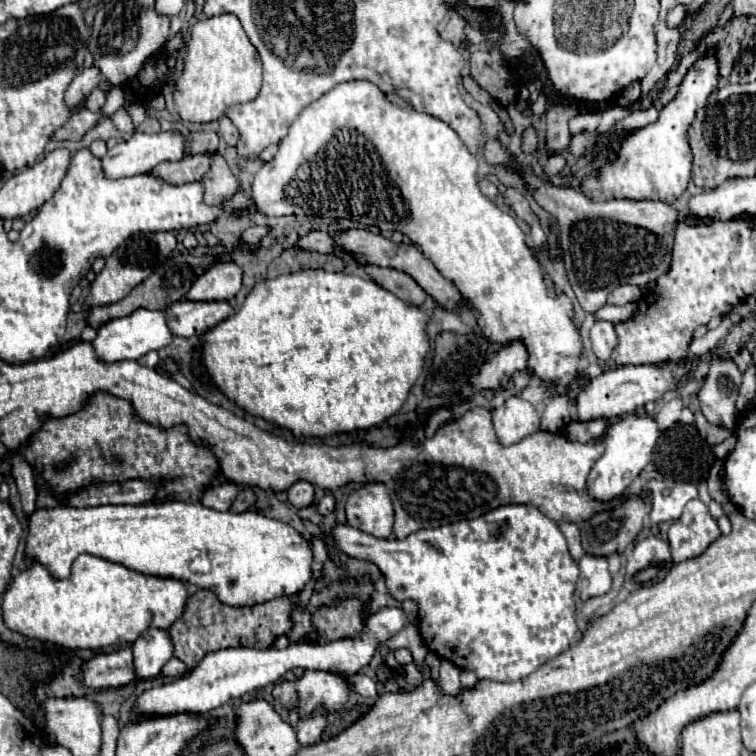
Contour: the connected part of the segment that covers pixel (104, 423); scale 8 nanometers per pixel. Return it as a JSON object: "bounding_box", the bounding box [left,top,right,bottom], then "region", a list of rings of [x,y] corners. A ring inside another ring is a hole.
{"bounding_box":[20,394,218,502],"region":[[[96,394],[88,402],[88,406],[82,408],[78,414],[72,414],[66,418],[48,418],[44,422],[44,426],[30,440],[32,440],[32,444],[22,446],[20,450],[26,458],[26,462],[32,464],[36,472],[42,470],[42,476],[46,478],[46,482],[54,494],[78,490],[92,482],[120,482],[126,478],[162,478],[162,480],[166,480],[166,484],[158,492],[154,502],[166,502],[166,500],[194,502],[204,494],[204,490],[210,486],[214,474],[218,472],[216,458],[206,448],[194,446],[188,440],[184,426],[174,426],[164,432],[156,426],[136,422],[130,402],[114,398],[110,394]],[[64,460],[68,462],[66,468],[62,468]]]}

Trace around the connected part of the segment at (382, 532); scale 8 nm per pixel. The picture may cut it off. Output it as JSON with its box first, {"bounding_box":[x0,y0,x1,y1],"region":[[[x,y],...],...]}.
{"bounding_box":[346,482,394,538],"region":[[[378,482],[362,484],[348,496],[346,516],[350,526],[376,538],[388,538],[394,526],[394,506],[388,488]]]}

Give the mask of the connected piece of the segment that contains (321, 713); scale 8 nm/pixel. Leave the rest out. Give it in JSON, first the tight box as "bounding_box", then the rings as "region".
{"bounding_box":[296,706,328,746],"region":[[[316,706],[312,714],[308,714],[306,718],[300,718],[298,724],[296,724],[296,736],[298,736],[298,742],[302,746],[312,746],[320,740],[320,734],[326,726],[326,716],[328,716],[328,710],[326,706]]]}

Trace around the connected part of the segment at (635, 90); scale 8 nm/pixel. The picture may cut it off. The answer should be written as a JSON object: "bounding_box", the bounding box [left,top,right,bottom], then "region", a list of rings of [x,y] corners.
{"bounding_box":[618,82,640,108],"region":[[[632,82],[622,94],[620,94],[620,98],[618,98],[618,104],[620,106],[624,106],[624,108],[628,108],[632,102],[636,102],[640,98],[640,82]]]}

